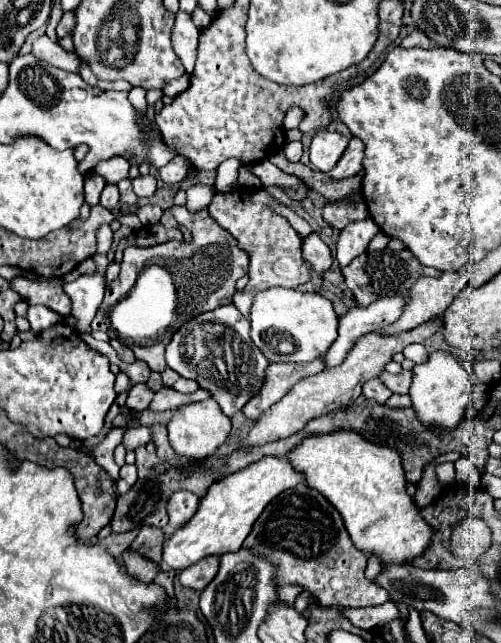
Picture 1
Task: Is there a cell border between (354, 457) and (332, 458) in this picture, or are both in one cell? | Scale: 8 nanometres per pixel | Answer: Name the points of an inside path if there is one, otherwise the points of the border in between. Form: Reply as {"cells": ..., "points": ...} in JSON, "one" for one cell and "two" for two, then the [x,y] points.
{"cells":"one","points":[[344,458]]}

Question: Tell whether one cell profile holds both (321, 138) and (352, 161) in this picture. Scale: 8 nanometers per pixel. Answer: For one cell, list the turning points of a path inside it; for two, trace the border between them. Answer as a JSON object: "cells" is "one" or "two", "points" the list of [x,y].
{"cells":"two","points":[[327,173],[334,170],[334,167],[342,159],[342,155],[345,155],[345,152],[347,152],[349,139]]}

